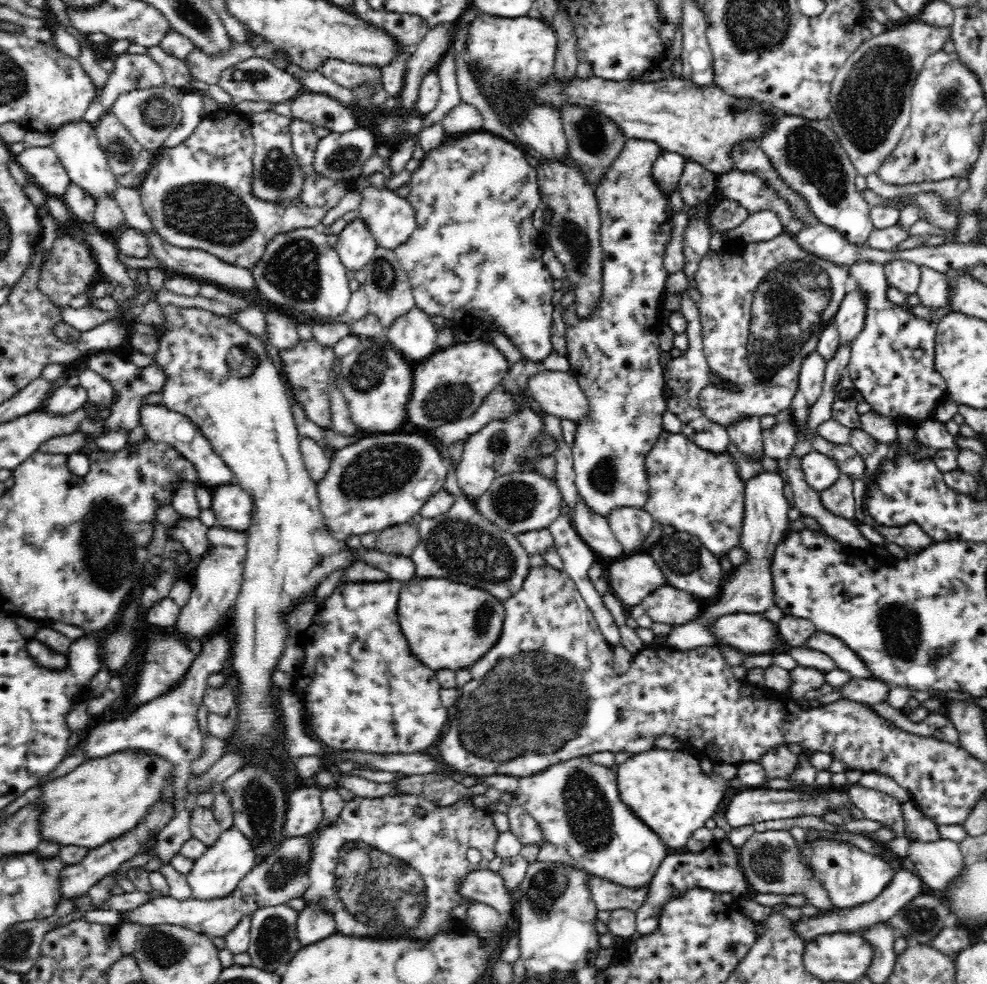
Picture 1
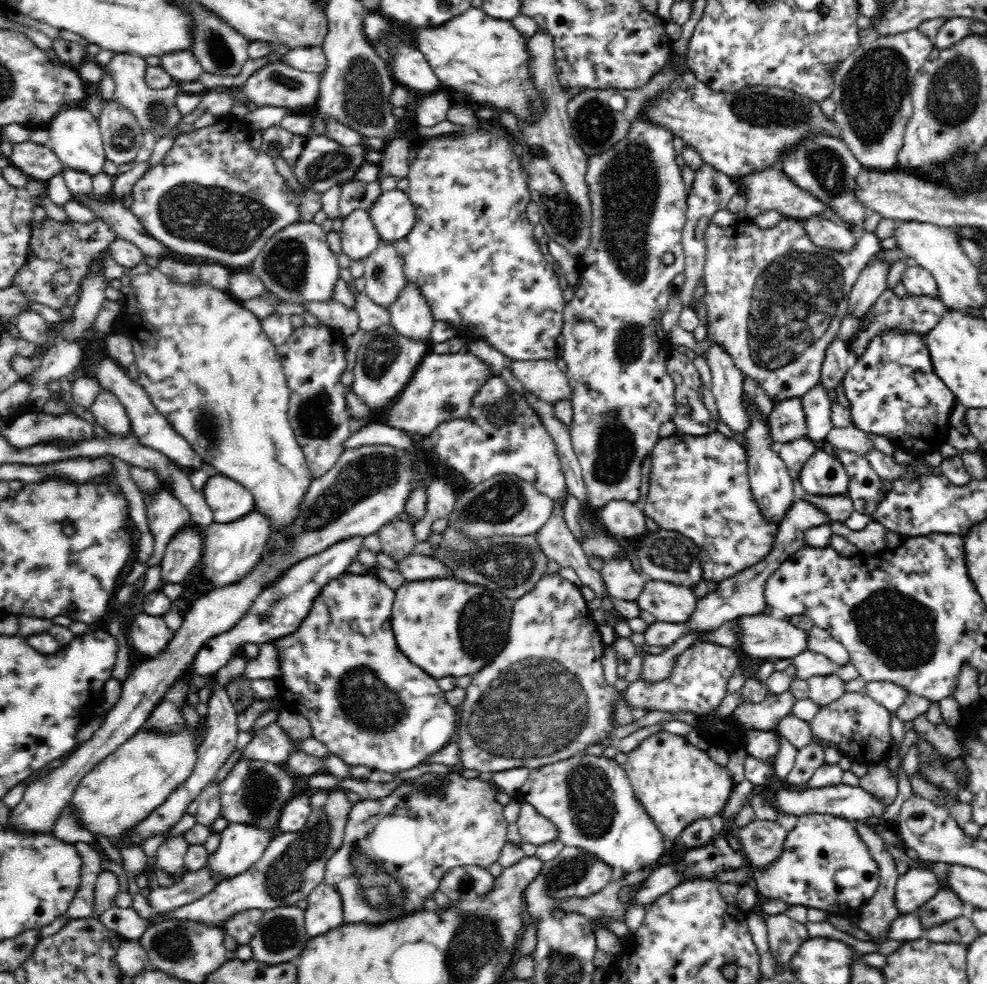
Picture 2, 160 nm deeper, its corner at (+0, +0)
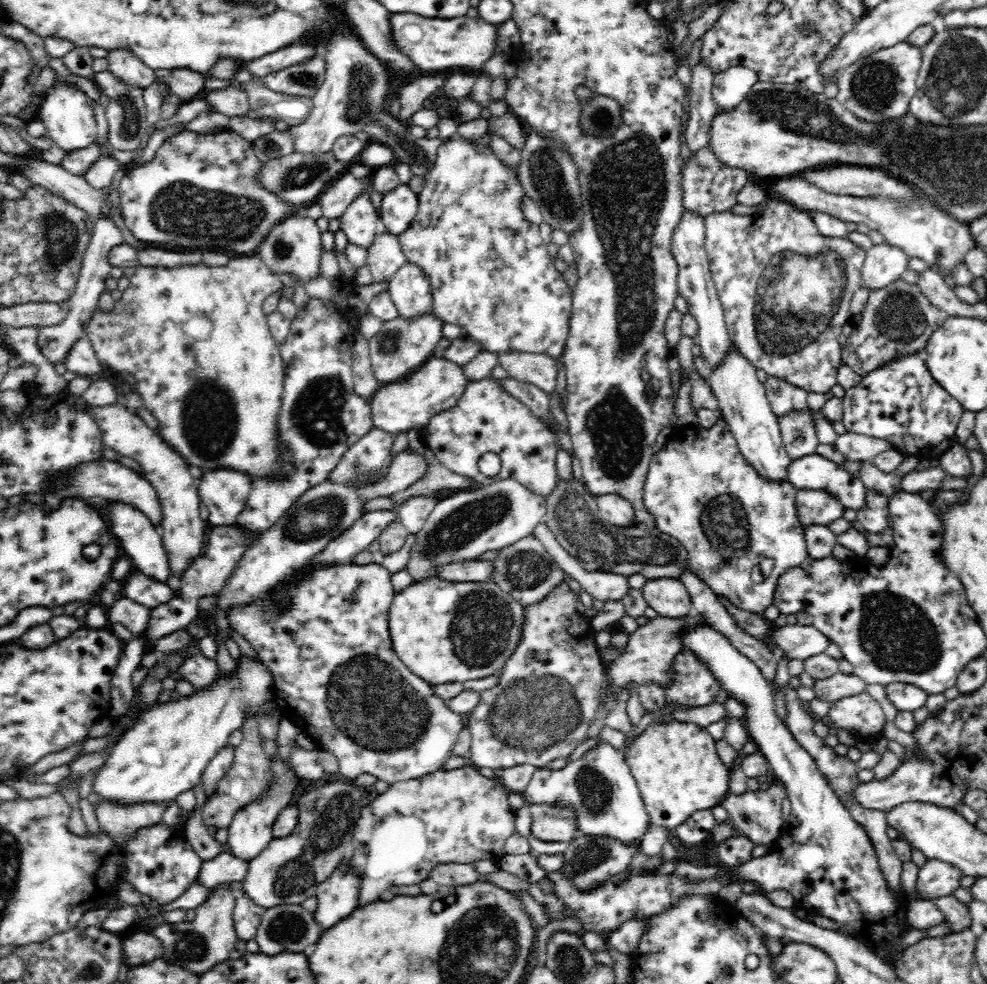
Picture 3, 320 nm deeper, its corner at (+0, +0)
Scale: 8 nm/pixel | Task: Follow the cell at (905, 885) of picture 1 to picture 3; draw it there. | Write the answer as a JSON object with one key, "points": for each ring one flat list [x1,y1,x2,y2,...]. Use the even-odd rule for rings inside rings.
{"points":[[928,859,919,868,917,889,924,899,933,900,940,896,953,894,961,887,960,878,963,870,940,859]]}

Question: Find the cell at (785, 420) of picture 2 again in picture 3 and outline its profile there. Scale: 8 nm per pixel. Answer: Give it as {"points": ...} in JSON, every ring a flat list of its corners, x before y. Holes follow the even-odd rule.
{"points":[[768,375,763,382,771,409,777,414,788,414,790,410,809,410,808,391,794,386,785,378]]}

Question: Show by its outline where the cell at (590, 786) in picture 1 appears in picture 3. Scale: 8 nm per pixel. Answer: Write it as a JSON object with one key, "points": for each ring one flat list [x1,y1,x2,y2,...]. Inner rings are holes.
{"points":[[600,740,594,748,589,749,583,756,566,764,563,768,553,771,545,767,537,768,528,783,528,788,522,794,528,805,552,805,554,807,572,807,577,816,578,834,592,836,611,836,619,838,626,844,641,842,648,822,651,822,642,801,638,785,634,780,628,763,625,761,625,749,615,748,610,743]]}

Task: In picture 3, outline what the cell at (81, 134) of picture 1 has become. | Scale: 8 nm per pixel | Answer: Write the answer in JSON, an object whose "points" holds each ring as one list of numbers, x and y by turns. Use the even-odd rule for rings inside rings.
{"points":[[56,78,56,82,42,93,42,102,39,103,35,119,44,123,47,136,55,140,55,144,64,152,86,148,92,142,97,142,96,119,94,118,94,106,90,97,75,83]]}

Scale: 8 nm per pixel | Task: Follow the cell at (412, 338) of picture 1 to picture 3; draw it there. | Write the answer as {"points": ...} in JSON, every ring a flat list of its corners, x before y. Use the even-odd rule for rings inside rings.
{"points":[[402,264,388,281,388,291,402,319,410,321,433,309,428,275,417,264]]}

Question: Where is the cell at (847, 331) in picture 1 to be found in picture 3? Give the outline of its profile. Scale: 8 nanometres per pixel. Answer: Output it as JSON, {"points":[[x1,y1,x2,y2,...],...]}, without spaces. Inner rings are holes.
{"points":[[886,242,876,244,866,251,866,258,861,270,862,284,870,290,884,288,890,282,901,278,911,260,906,250]]}

